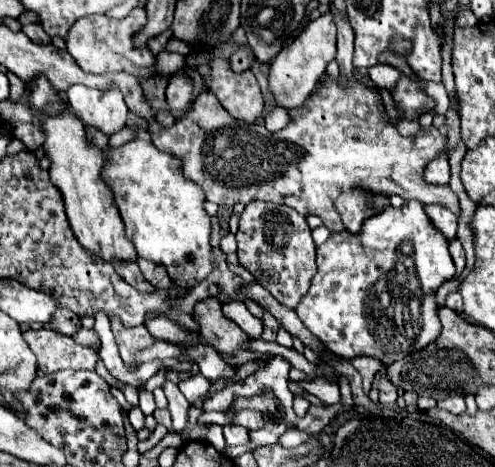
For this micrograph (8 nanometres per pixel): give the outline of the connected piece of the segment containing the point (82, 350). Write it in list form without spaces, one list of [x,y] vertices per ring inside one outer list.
[[[46,327],[38,331],[28,329],[22,333],[22,337],[38,357],[38,371],[42,375],[60,369],[96,369],[98,353],[90,347],[74,343],[72,337],[58,335]]]

